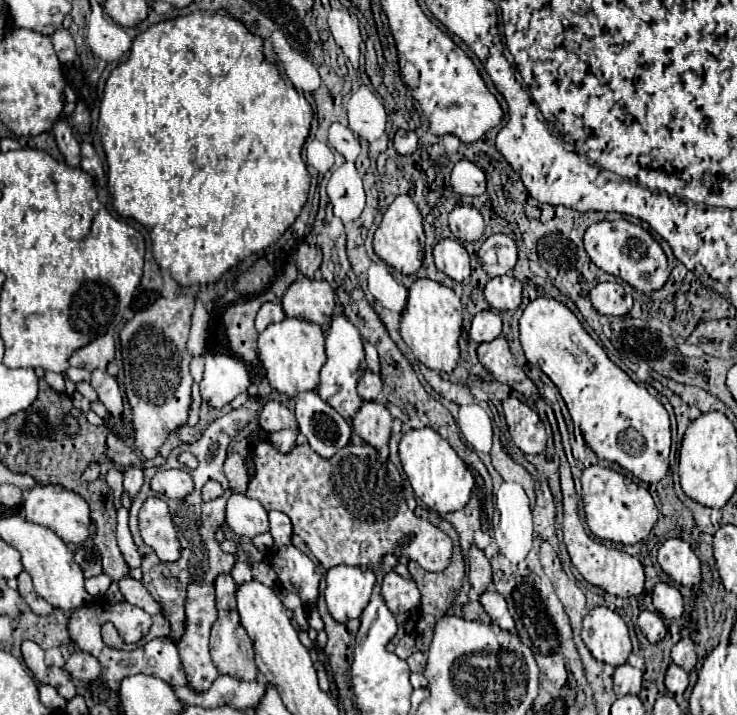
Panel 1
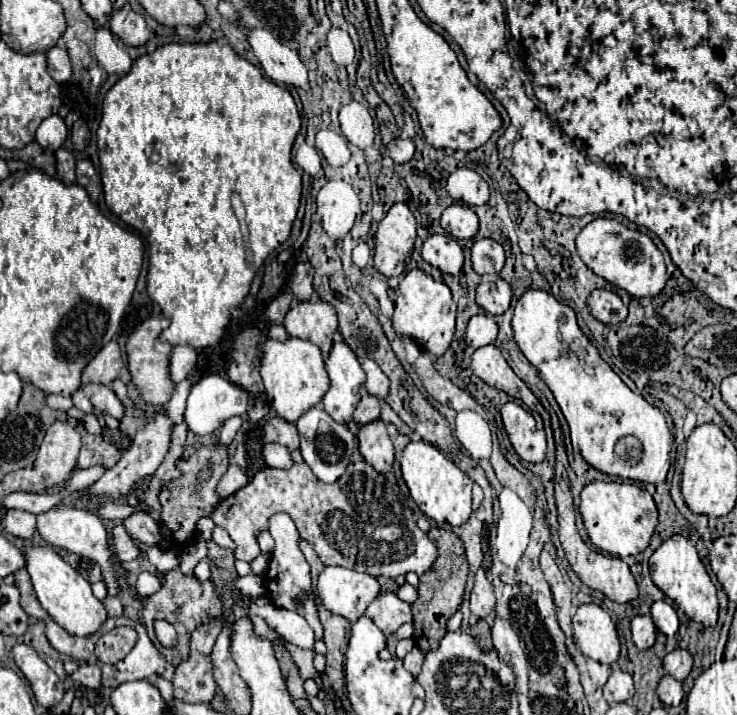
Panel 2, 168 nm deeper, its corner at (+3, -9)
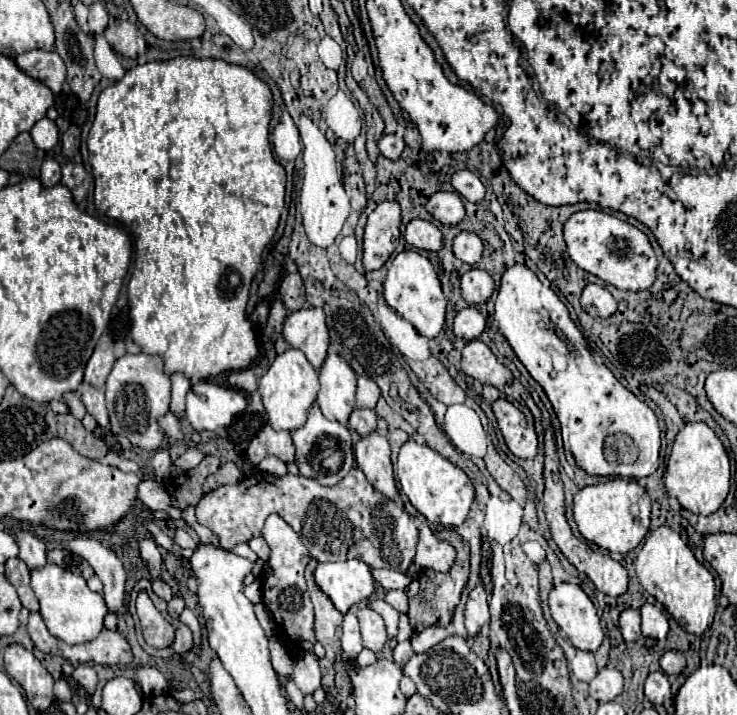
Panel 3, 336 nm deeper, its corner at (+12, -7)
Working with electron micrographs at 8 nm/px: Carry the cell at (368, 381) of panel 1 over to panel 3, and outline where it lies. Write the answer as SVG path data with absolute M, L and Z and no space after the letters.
M356 408L356 410L350 414L348 426L350 426L358 436L368 436L368 434L376 432L376 422L378 422L378 416L376 416L374 410L360 410L360 408Z

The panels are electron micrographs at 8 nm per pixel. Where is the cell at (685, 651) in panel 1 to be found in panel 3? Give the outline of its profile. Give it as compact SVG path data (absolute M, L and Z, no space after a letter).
M668 650L662 658L660 658L660 666L666 674L680 674L686 668L686 658L682 652L678 650Z

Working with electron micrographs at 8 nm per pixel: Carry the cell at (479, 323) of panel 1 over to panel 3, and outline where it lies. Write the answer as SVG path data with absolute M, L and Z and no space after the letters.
M474 306L460 310L454 318L454 334L458 338L464 338L464 340L478 338L482 334L484 326L486 326L486 320Z

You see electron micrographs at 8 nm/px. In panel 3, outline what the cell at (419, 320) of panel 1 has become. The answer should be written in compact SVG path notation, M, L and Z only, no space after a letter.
M404 250L394 256L384 280L384 298L388 306L394 308L402 318L406 318L422 336L434 338L442 330L446 298L442 294L438 274L424 254L416 250Z

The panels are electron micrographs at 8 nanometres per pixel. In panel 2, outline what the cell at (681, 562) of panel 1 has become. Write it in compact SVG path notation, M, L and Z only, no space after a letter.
M677 534L665 540L649 558L649 568L651 568L651 578L657 584L657 588L663 590L665 596L671 598L691 620L701 622L703 626L717 622L719 604L717 604L715 584L711 582L705 566L701 564L695 546L687 538Z

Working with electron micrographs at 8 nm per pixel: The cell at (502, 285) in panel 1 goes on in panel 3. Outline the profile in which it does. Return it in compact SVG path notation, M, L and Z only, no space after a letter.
M472 268L460 276L460 290L468 304L484 304L494 292L494 280L486 270Z

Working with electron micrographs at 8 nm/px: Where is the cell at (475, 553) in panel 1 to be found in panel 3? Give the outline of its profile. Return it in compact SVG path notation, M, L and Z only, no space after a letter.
M478 584L466 602L466 630L468 630L468 640L472 640L474 636L478 636L478 632L482 630L484 624L490 622L490 612L488 612L488 596L484 592L484 586Z

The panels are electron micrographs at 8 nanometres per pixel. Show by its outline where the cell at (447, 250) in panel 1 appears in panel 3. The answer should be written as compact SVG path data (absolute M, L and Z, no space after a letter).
M414 218L406 224L406 232L404 238L410 246L416 246L418 250L434 250L438 252L442 248L442 232L436 224L422 220L422 218Z

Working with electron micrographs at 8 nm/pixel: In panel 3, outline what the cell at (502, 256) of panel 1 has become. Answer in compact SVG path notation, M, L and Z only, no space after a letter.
M458 232L456 238L454 238L454 254L458 260L466 262L466 264L476 264L482 256L482 250L484 250L484 244L482 240L472 234L472 232Z

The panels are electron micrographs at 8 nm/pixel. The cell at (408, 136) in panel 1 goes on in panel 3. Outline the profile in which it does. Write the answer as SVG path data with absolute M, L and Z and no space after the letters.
M388 134L388 136L384 136L384 138L378 142L378 148L380 148L380 152L382 152L386 158L396 160L396 158L400 158L400 154L402 154L402 150L404 150L404 140L402 140L400 136Z

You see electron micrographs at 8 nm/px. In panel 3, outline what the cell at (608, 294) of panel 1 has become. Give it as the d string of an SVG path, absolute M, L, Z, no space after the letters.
M586 284L580 296L580 304L590 316L598 316L598 318L608 318L616 312L614 296L604 286L598 284Z

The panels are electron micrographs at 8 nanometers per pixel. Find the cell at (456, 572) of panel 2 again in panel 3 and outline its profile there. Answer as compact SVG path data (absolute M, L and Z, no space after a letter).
M440 530L440 532L436 532L436 536L440 540L450 542L456 548L458 558L456 558L456 564L452 566L452 570L446 574L432 572L432 570L424 570L420 574L420 594L410 600L410 610L408 610L410 626L414 632L422 632L424 628L430 628L430 626L448 626L450 624L454 608L460 602L462 590L464 590L464 586L468 582L468 574L470 574L470 546L462 540L462 536L456 534L454 530Z

